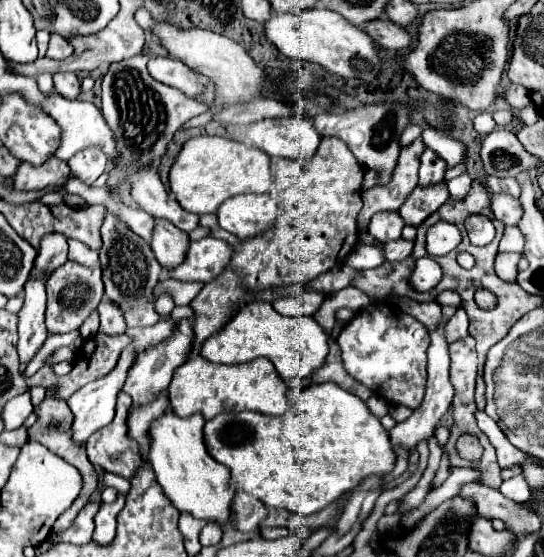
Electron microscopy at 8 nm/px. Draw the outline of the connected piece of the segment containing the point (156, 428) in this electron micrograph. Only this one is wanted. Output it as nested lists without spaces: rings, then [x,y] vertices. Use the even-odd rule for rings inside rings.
[[[168,409],[150,425],[148,463],[152,465],[164,495],[172,501],[178,511],[188,511],[198,519],[208,519],[224,527],[230,517],[230,501],[234,497],[234,489],[226,465],[214,461],[204,447],[204,423],[206,421],[202,415],[178,417],[172,409]]]

